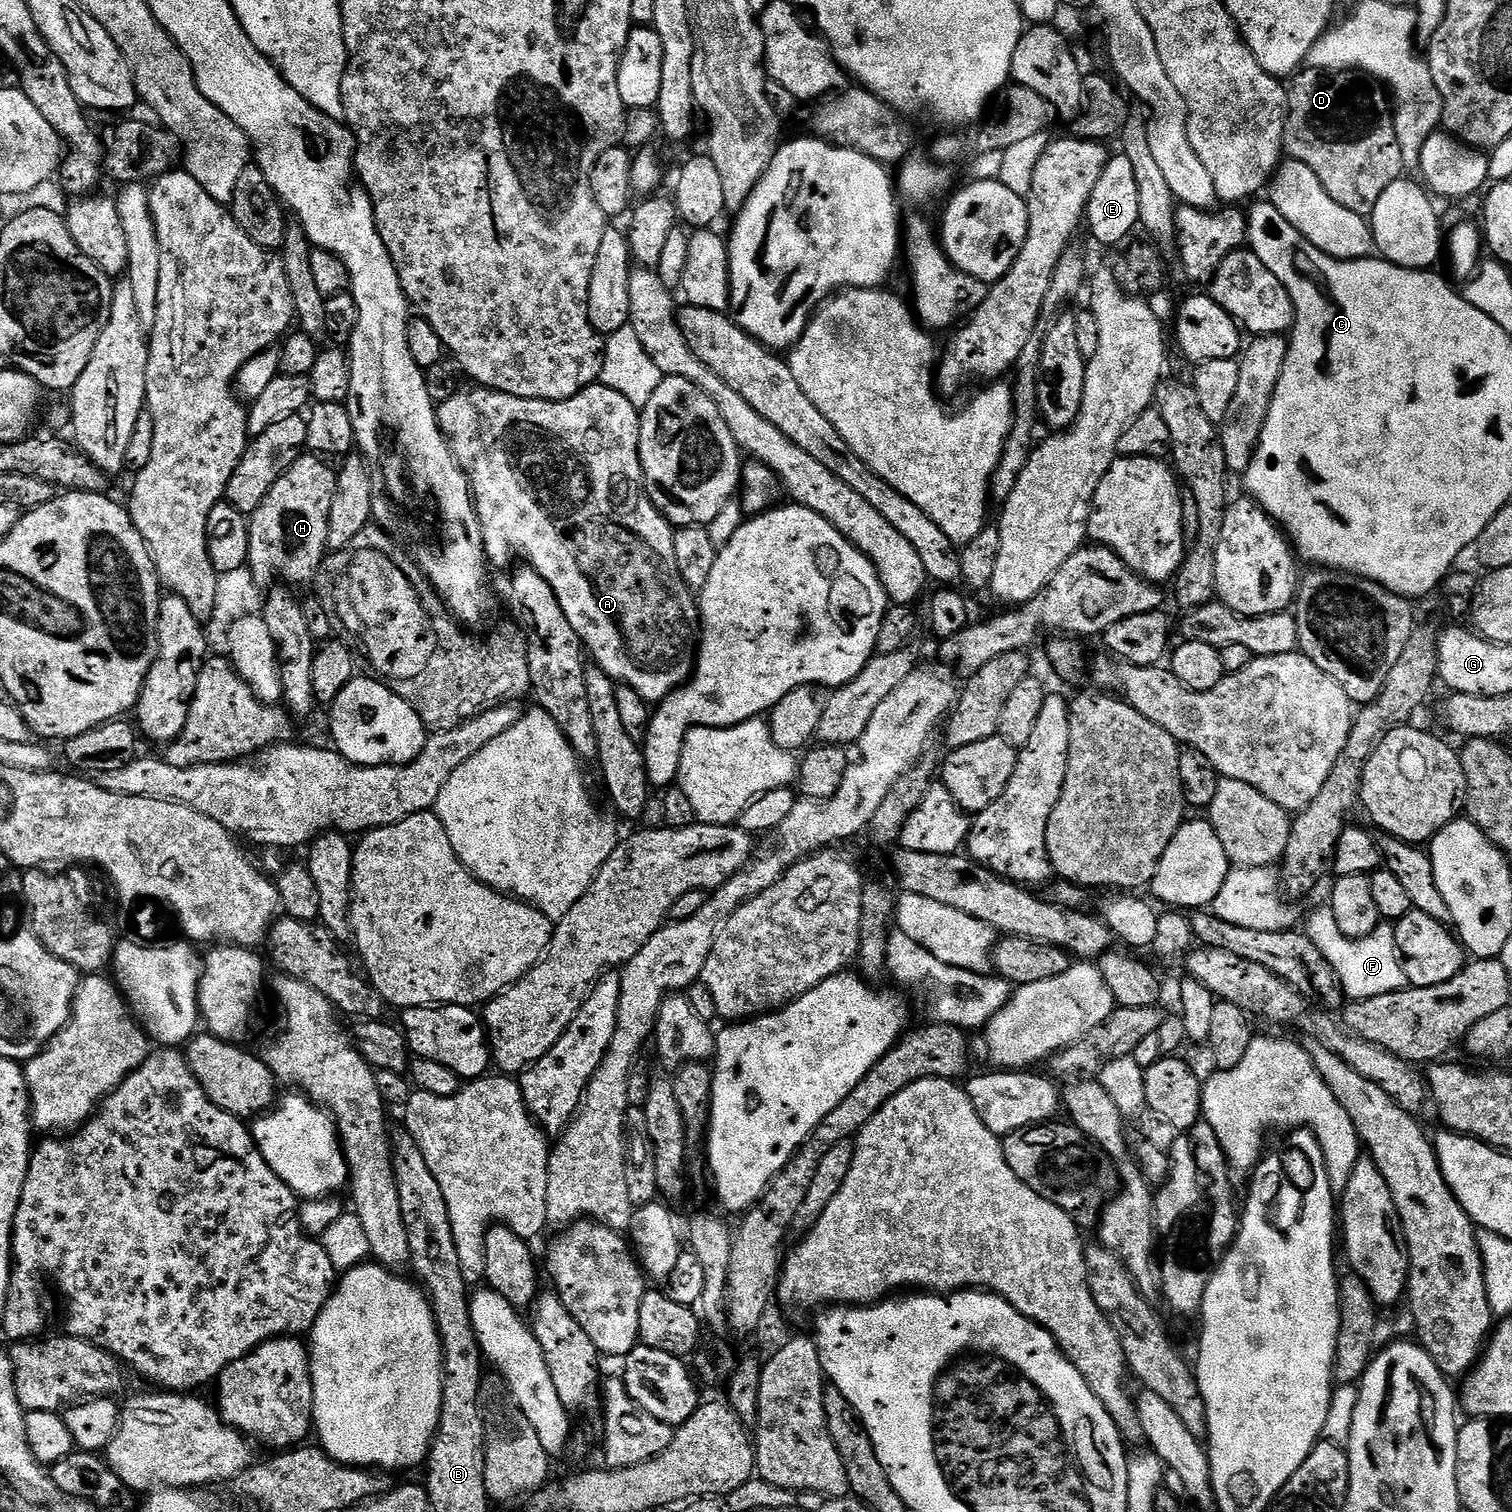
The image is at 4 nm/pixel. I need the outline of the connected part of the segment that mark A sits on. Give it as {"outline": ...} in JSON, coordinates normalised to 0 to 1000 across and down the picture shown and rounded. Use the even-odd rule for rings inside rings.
{"outline":[[[393,253],[389,257],[386,257],[382,262],[378,262],[376,265],[351,265],[351,263],[343,263],[337,261],[332,261],[331,259],[327,259],[322,257],[317,255],[313,256],[313,259],[306,259],[302,258],[299,260],[298,264],[292,266],[288,271],[288,278],[291,280],[291,283],[294,285],[294,288],[299,294],[302,304],[304,305],[304,309],[310,313],[310,316],[312,321],[312,327],[315,331],[315,340],[317,342],[317,350],[320,354],[320,364],[321,366],[326,366],[325,365],[334,365],[335,367],[339,368],[342,365],[345,368],[346,371],[349,370],[354,365],[354,362],[358,360],[358,362],[362,362],[365,360],[365,370],[354,370],[351,371],[351,376],[356,380],[358,380],[358,382],[366,390],[366,393],[369,396],[369,398],[372,401],[372,403],[374,406],[374,411],[377,411],[377,414],[380,414],[380,419],[383,422],[384,426],[386,427],[387,432],[390,435],[391,438],[394,441],[398,442],[404,450],[407,450],[408,453],[413,455],[419,456],[423,460],[429,464],[436,464],[439,463],[444,458],[447,457],[448,455],[452,455],[458,448],[458,442],[459,441],[459,429],[455,427],[455,423],[460,424],[462,421],[462,413],[463,411],[463,403],[462,401],[461,395],[459,394],[458,390],[454,388],[454,385],[451,382],[451,380],[448,377],[448,369],[446,369],[446,356],[444,355],[446,349],[442,346],[442,343],[437,340],[433,335],[433,332],[427,327],[427,323],[425,322],[426,319],[426,312],[423,308],[423,272],[420,269],[417,267],[416,264],[413,263],[408,258],[405,258],[398,253]]]}

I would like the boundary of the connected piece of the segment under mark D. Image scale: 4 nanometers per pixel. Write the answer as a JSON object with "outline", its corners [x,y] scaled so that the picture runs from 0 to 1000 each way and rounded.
{"outline":[[[866,44],[856,48],[852,58],[852,77],[849,81],[849,101],[854,105],[862,107],[869,112],[877,128],[901,144],[907,144],[914,126],[923,119],[927,118],[929,113],[927,107],[927,99],[925,99],[925,91],[922,89],[921,71],[913,66],[905,59],[904,52],[899,53],[894,46],[888,48],[872,48]]]}

